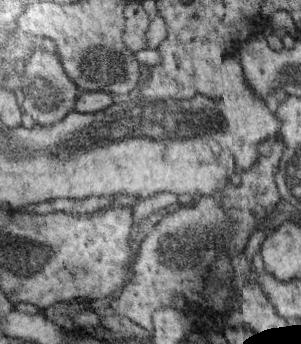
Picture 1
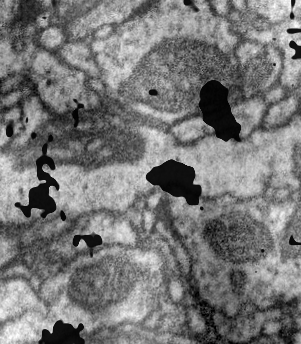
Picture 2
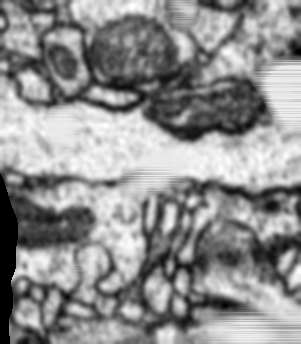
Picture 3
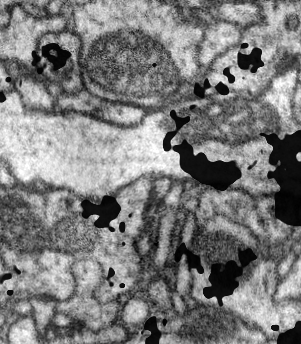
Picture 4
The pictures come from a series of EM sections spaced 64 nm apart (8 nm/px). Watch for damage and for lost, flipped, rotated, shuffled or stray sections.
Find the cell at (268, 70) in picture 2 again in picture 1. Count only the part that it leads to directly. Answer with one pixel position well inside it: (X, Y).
(48, 93)

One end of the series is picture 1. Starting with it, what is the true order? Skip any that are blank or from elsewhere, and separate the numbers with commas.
1, 3, 4, 2

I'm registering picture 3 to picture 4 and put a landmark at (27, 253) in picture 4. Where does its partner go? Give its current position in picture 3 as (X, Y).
(32, 242)

